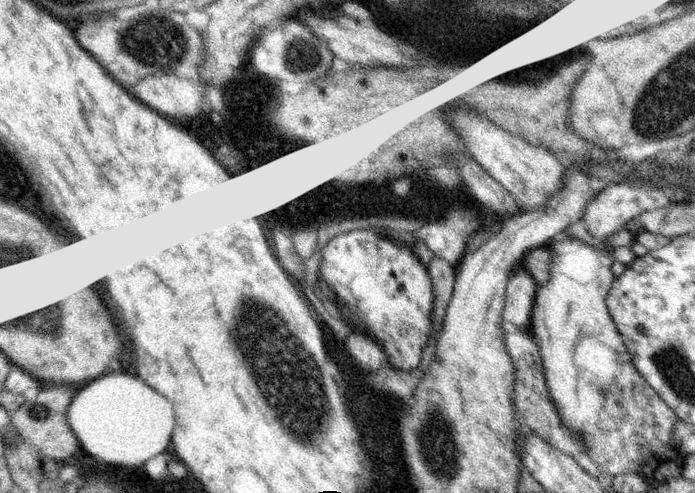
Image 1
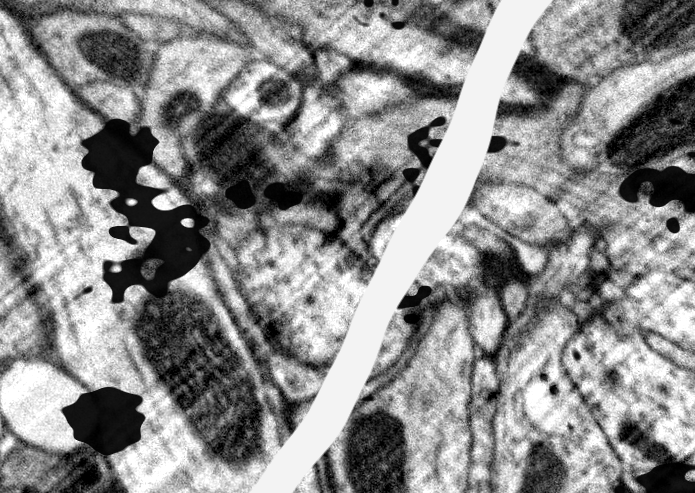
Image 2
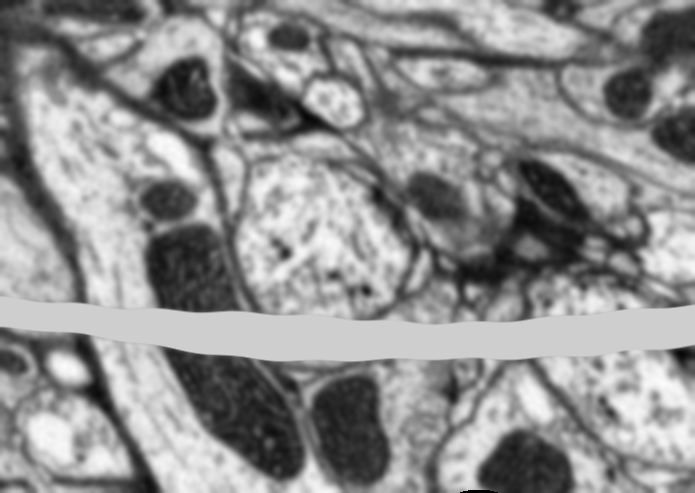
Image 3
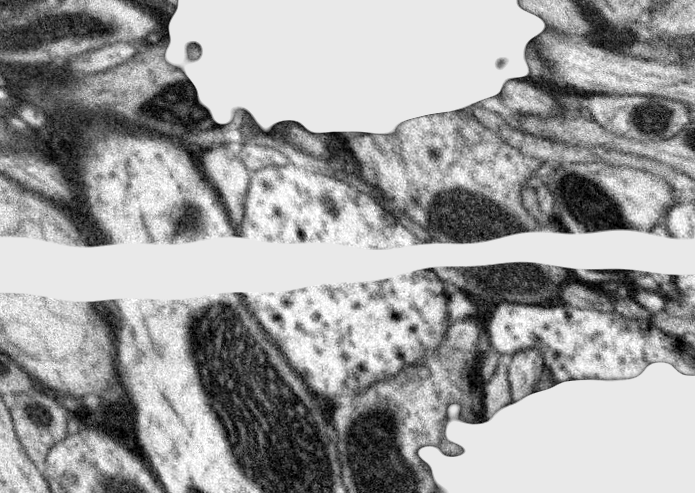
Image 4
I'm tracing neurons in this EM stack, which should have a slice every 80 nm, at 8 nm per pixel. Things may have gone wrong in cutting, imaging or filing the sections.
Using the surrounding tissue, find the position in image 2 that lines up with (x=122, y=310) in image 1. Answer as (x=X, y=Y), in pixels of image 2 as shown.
(x=35, y=285)

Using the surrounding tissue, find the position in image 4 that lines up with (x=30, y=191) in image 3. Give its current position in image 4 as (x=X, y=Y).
(x=70, y=213)

